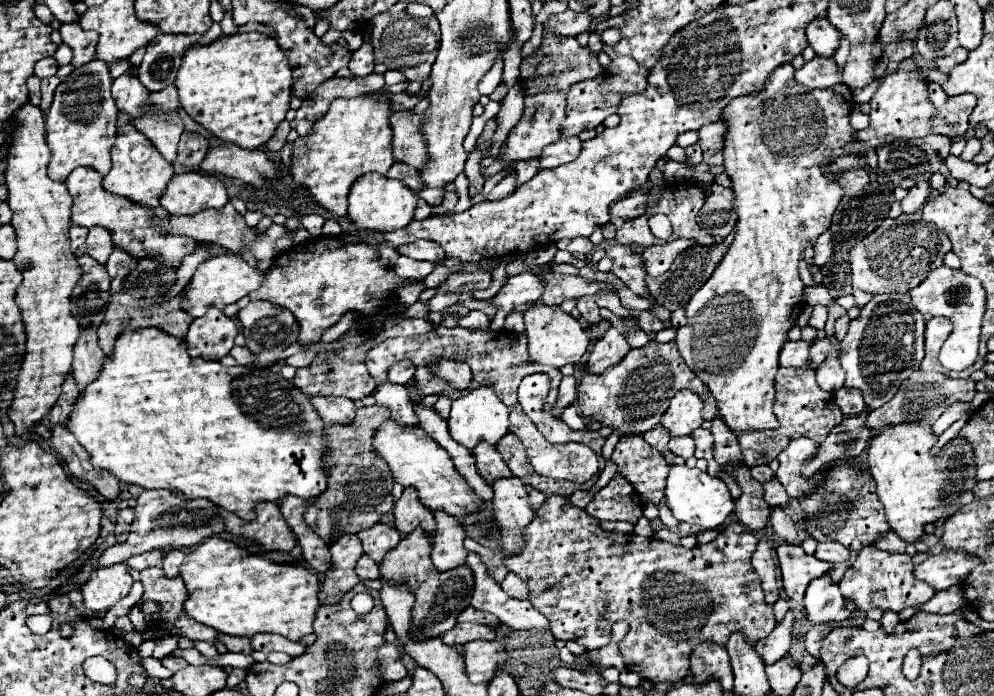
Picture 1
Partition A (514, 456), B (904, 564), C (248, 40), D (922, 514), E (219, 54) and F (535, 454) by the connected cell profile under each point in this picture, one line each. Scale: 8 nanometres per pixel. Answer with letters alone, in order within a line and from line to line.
A
B
C E
D
F

